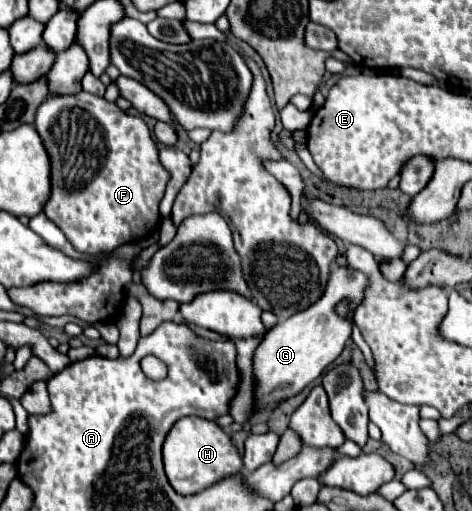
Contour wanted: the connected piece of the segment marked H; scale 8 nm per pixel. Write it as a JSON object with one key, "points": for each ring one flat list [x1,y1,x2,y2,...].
{"points":[[184,417,174,423,164,441,164,469,170,485,182,495,194,495,226,475,242,471,242,457,230,435,216,423,202,417]]}

